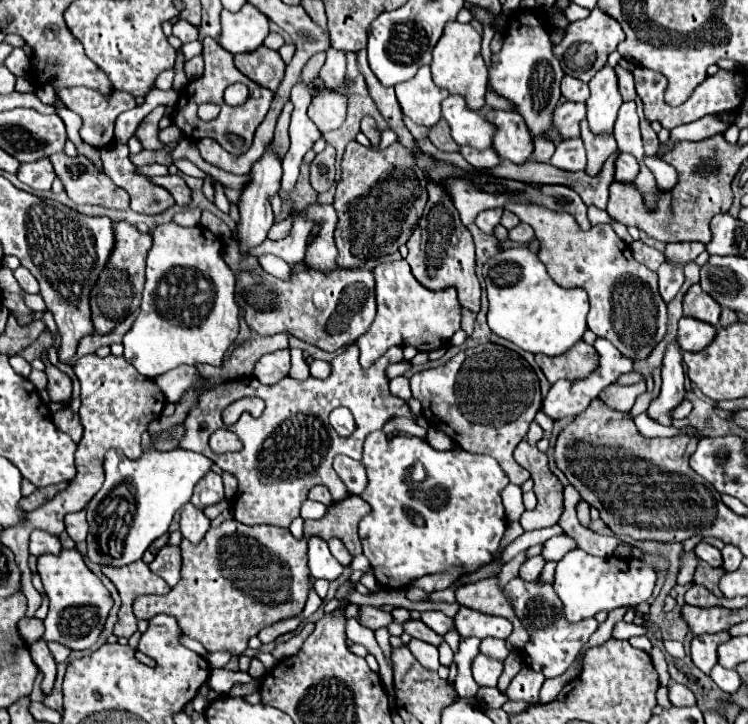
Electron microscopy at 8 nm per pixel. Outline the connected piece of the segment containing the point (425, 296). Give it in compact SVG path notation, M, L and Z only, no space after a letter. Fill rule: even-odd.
M404 259L374 267L374 277L376 277L378 313L370 329L356 339L362 367L370 367L394 345L398 347L410 345L416 347L418 351L432 351L448 345L448 339L460 329L462 305L456 299L458 297L456 287L448 287L442 291L430 291L422 287L422 283L414 279Z

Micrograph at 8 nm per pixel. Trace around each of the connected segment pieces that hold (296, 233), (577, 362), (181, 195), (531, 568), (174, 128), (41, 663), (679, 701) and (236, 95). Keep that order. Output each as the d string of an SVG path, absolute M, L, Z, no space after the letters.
M298 217L298 219L294 219L292 231L286 239L280 239L280 241L266 239L260 247L254 247L249 253L256 257L272 253L272 255L284 259L290 267L296 267L304 259L304 251L306 251L306 243L308 243L308 235L310 235L312 227L314 227L312 221Z
M578 341L570 351L556 357L548 357L542 353L536 355L536 363L544 371L550 385L554 385L558 379L576 381L592 375L598 369L598 359L600 357L594 347L584 341Z
M164 175L164 177L152 177L152 181L164 189L168 189L172 193L172 197L176 199L178 205L188 207L192 201L192 191L186 185L186 181L180 175Z
M540 555L526 559L524 565L520 567L520 579L524 579L524 581L536 581L540 571L542 571L542 567L544 567L544 559Z
M172 123L168 129L162 129L158 133L158 137L160 137L162 143L176 143L176 141L184 139L184 133L182 133L182 129L176 123Z
M42 637L36 639L30 645L30 653L32 653L34 663L38 663L38 667L40 667L40 673L44 675L42 691L44 693L50 693L52 691L52 685L54 685L54 679L56 679L56 661L54 661L50 649L48 649L48 643Z
M670 683L670 701L676 707L694 707L696 705L694 693L680 683Z
M236 83L236 85L230 85L230 87L224 91L224 101L226 101L228 105L242 105L248 95L250 95L250 93L248 93L248 87Z

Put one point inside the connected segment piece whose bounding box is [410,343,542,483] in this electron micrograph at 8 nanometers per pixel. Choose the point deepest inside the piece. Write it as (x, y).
(484, 398)

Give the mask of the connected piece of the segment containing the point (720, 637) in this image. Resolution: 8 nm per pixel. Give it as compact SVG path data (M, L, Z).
M722 631L722 633L714 633L714 635L698 635L692 639L692 661L698 669L702 669L704 673L708 673L716 663L716 649L720 643L730 641L730 633Z

